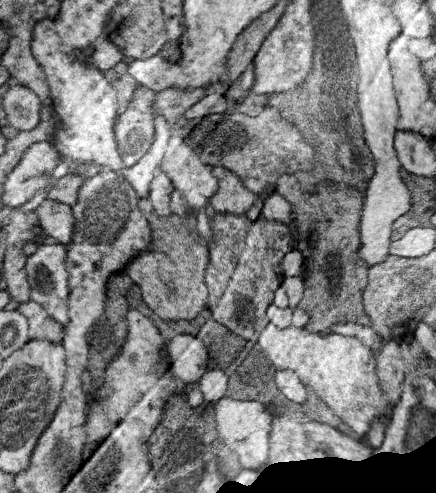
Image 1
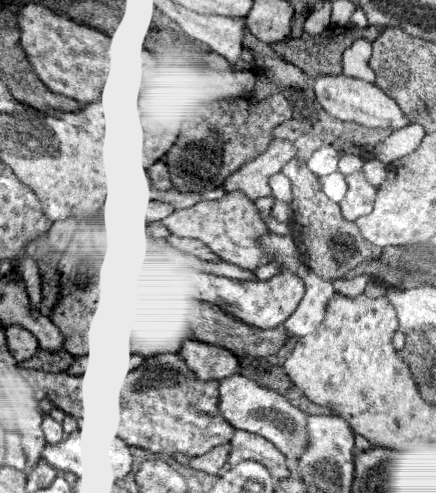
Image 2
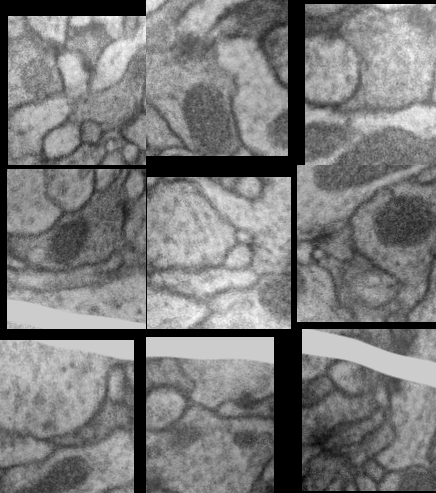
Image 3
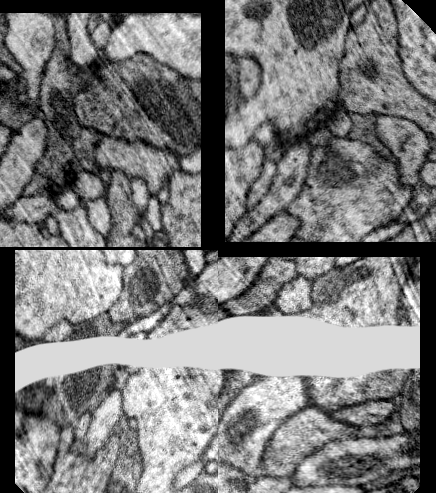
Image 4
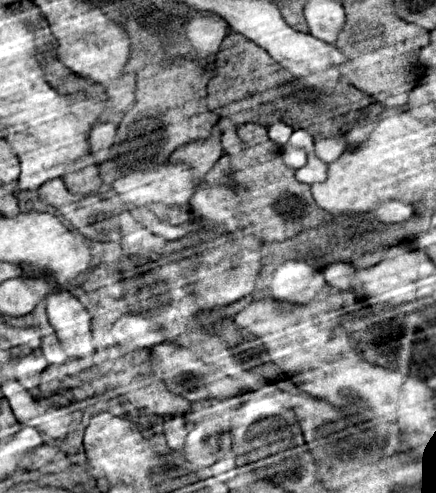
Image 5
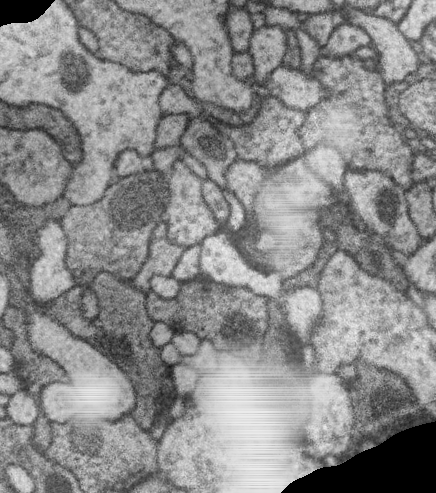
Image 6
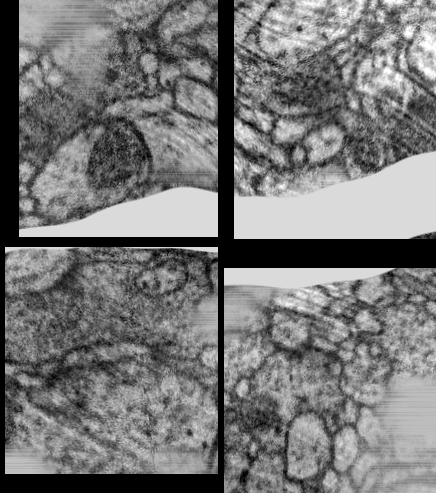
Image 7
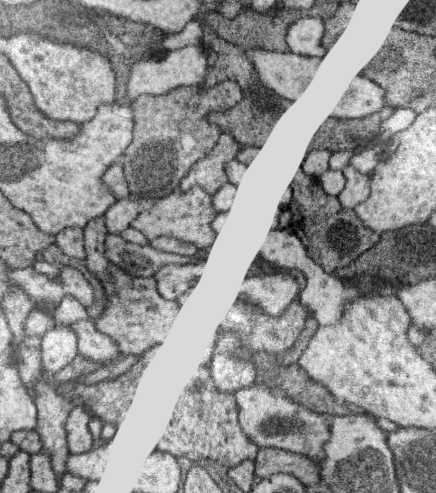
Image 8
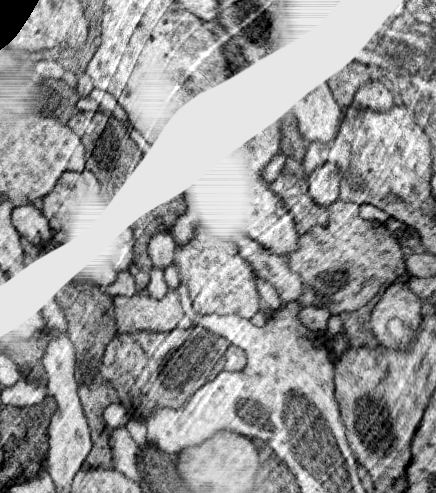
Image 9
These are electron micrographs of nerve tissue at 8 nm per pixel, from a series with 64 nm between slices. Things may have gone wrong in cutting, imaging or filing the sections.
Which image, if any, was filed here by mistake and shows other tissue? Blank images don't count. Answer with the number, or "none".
7

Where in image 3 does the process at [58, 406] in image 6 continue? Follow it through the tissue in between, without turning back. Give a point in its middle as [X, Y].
[76, 79]

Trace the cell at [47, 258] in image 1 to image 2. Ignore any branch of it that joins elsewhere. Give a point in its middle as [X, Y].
[251, 407]

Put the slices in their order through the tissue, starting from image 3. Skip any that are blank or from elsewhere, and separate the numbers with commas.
3, 9, 4, 2, 8, 6, 5, 1

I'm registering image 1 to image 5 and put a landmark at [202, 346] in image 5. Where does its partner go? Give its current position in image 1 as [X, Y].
[85, 286]

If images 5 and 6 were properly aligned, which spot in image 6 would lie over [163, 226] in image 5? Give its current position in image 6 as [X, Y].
[228, 200]

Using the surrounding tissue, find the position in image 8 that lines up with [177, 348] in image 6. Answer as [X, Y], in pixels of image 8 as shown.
[335, 172]

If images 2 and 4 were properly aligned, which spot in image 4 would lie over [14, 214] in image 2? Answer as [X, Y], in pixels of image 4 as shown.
[365, 80]

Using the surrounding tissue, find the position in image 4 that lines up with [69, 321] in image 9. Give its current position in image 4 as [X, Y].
[43, 138]

